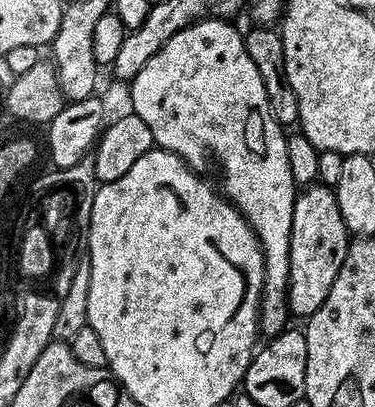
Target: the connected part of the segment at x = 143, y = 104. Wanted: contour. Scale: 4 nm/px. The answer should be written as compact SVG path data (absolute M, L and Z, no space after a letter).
M201 18L178 30L129 83L133 113L148 124L155 147L186 161L239 210L262 245L266 275L258 325L266 336L287 329L286 289L296 187L288 168L287 135L272 116L264 80L248 56L243 31L221 18Z

